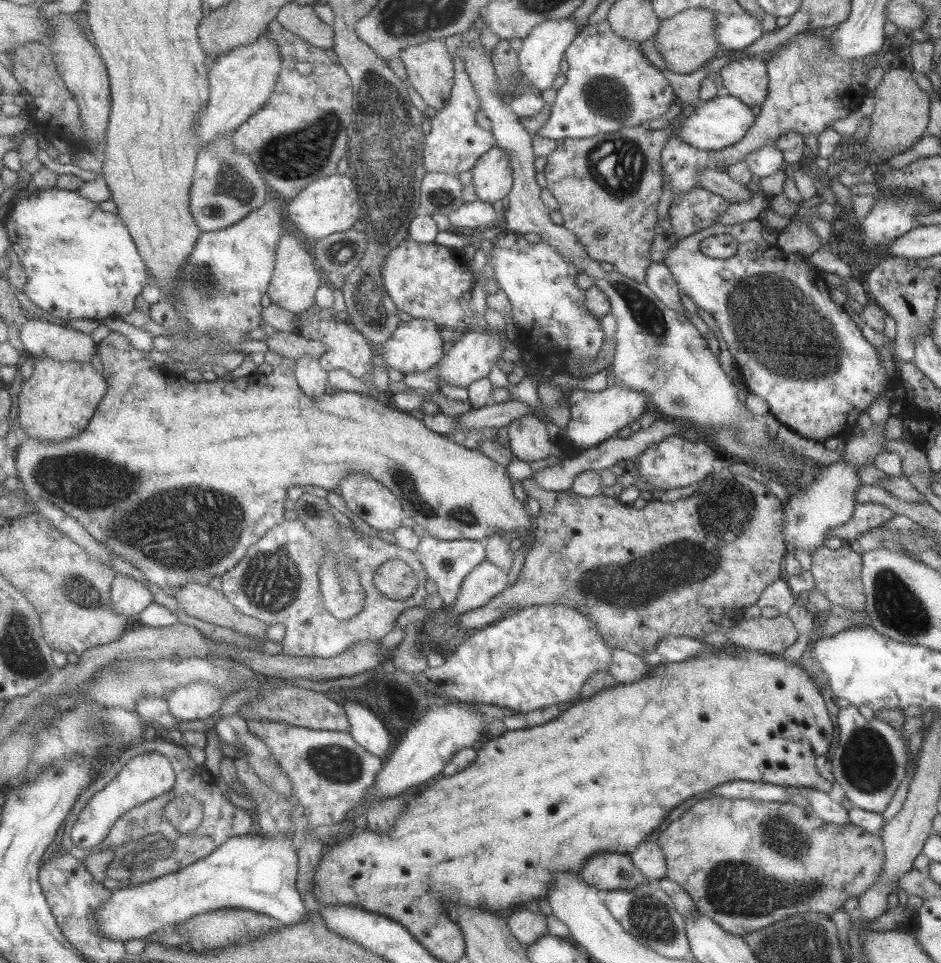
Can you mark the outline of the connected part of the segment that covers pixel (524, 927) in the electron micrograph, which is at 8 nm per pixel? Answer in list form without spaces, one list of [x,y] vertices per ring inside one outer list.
[[[527,909],[517,910],[509,915],[507,926],[510,933],[523,945],[533,944],[538,938],[548,934],[543,913]]]

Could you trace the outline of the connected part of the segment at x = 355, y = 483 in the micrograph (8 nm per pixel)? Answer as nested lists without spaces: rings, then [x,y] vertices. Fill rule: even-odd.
[[[352,472],[342,480],[338,493],[348,509],[375,531],[395,533],[403,527],[406,512],[398,495],[366,472]]]

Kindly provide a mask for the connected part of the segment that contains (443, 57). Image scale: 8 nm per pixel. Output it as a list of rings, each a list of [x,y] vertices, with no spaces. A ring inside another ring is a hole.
[[[431,40],[408,47],[403,51],[401,59],[406,67],[407,82],[426,106],[438,111],[448,104],[449,90],[454,87],[454,60],[451,59],[450,52],[442,40]]]

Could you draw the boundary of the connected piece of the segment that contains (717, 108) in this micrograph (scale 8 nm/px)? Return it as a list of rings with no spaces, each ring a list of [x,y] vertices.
[[[723,92],[718,97],[709,101],[703,101],[687,118],[677,125],[677,137],[689,146],[705,152],[717,151],[738,143],[743,135],[754,124],[754,116],[750,106],[744,105],[737,98]]]

